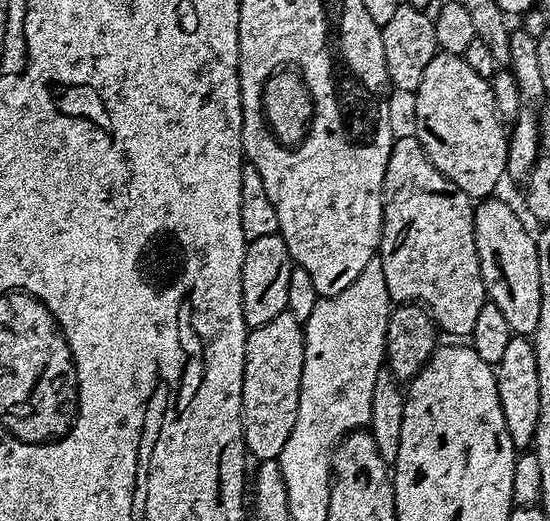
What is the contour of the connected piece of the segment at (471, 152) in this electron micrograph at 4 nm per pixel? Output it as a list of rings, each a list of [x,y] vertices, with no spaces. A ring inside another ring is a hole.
[[[436,53],[413,99],[413,134],[431,164],[472,200],[482,201],[494,196],[495,186],[505,179],[509,135],[504,120],[495,112],[490,82],[477,77],[462,57]]]

